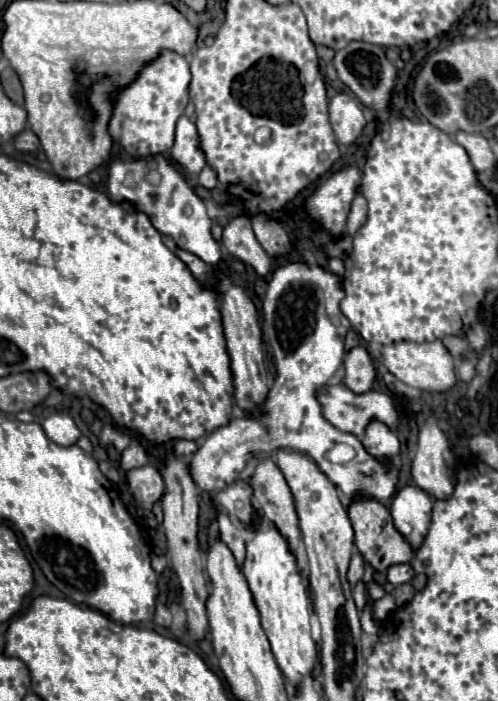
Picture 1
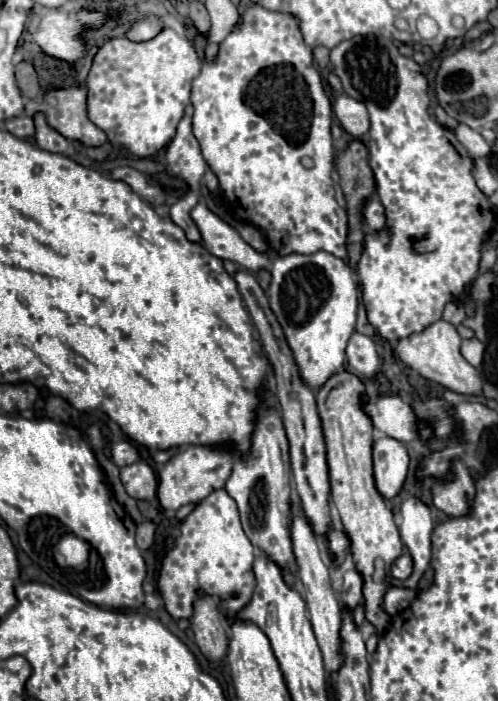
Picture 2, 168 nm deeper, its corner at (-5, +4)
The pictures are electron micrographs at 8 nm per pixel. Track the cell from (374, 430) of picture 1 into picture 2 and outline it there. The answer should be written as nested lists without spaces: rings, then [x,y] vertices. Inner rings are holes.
[[[384,436],[374,442],[374,478],[376,488],[384,498],[392,498],[400,492],[408,472],[408,450],[400,440]]]

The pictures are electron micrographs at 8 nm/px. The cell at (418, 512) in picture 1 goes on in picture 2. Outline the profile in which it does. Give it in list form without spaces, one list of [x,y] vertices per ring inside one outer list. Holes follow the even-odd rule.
[[[408,496],[400,506],[400,538],[414,558],[414,572],[402,582],[406,588],[416,589],[416,584],[430,564],[430,534],[432,516],[430,506],[418,496]]]

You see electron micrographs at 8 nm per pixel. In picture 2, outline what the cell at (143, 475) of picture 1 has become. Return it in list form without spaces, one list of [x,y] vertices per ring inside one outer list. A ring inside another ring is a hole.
[[[138,462],[138,464],[130,464],[126,468],[120,470],[120,478],[124,482],[126,492],[136,498],[136,500],[148,500],[148,502],[156,502],[156,492],[158,492],[158,478],[152,470],[150,464],[146,462]]]

